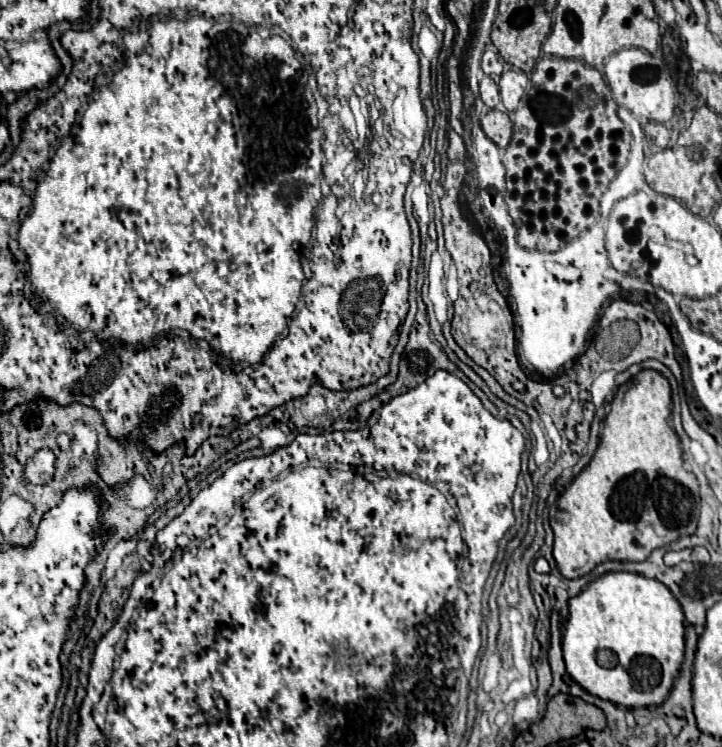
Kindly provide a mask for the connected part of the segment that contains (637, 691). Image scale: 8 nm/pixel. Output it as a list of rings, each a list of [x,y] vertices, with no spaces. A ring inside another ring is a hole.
[[[604,573],[596,581],[592,581],[582,593],[568,601],[570,615],[566,621],[566,631],[562,635],[562,653],[566,671],[570,677],[582,685],[588,693],[612,701],[624,707],[648,707],[660,705],[670,693],[672,681],[680,671],[684,661],[684,613],[680,603],[674,599],[670,589],[660,581],[648,579],[638,573]],[[598,649],[612,649],[618,657],[618,665],[612,669],[600,667],[596,663]]]

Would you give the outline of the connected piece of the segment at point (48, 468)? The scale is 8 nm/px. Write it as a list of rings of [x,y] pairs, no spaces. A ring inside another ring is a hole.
[[[40,449],[32,459],[24,465],[24,477],[26,481],[38,481],[38,485],[44,485],[54,475],[54,453],[50,449]]]

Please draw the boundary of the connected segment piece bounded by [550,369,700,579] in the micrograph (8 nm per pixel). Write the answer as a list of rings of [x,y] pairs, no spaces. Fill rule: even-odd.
[[[652,369],[640,371],[618,387],[610,407],[592,461],[562,493],[556,503],[560,513],[550,519],[554,531],[554,559],[566,579],[578,579],[604,561],[644,561],[652,549],[696,531],[700,501],[698,481],[682,467],[680,441],[668,423],[672,399],[666,377]]]

